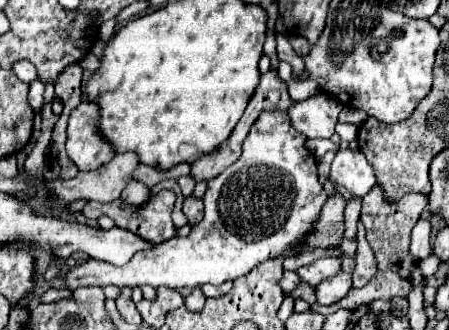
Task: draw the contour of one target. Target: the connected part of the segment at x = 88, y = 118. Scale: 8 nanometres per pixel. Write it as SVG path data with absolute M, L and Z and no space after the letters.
M83 101L69 115L65 151L79 171L99 169L115 155L111 143L97 133L97 123L99 107L89 101Z

